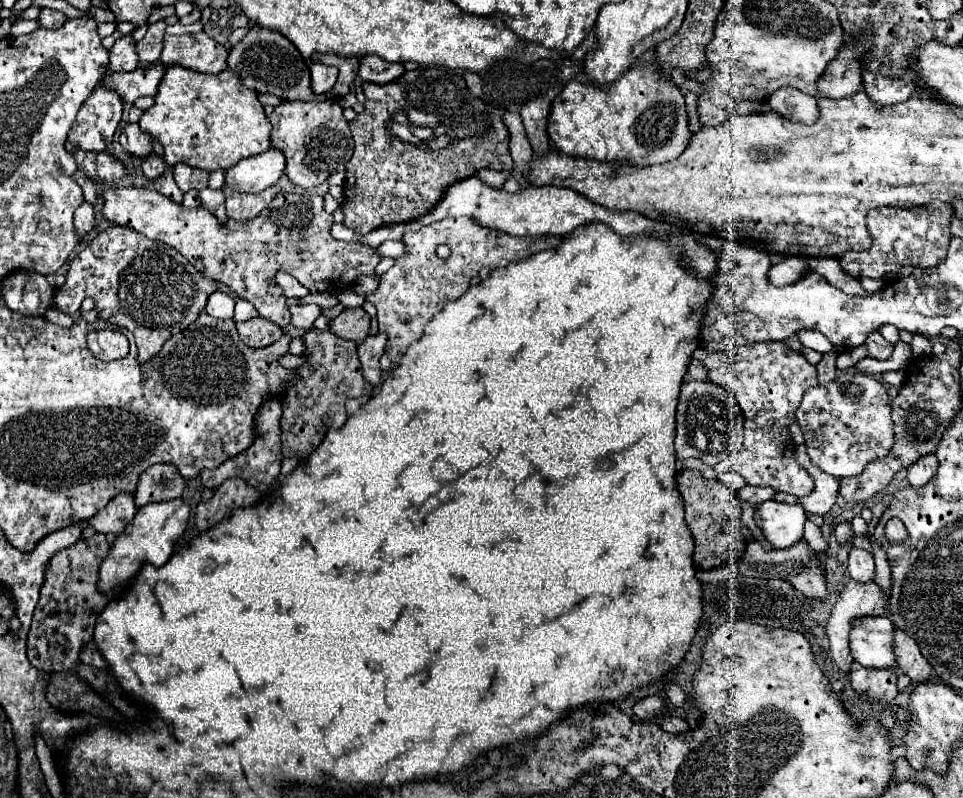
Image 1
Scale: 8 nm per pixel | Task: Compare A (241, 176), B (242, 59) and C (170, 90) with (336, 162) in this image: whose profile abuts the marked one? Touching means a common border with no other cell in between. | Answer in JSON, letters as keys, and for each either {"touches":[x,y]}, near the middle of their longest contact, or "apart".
{"A":{"touches":[284,156]},"B":{"touches":[309,100]},"C":{"touches":[270,131]}}

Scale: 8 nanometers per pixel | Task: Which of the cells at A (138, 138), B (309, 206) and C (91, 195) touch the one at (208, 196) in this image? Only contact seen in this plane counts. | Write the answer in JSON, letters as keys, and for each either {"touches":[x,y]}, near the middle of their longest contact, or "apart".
{"A":"apart","B":{"touches":[214,215]},"C":"apart"}

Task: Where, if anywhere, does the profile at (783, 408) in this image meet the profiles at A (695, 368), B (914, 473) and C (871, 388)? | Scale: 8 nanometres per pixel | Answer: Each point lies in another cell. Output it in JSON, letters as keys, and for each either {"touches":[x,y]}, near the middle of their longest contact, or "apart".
{"A":{"touches":[703,364]},"B":"apart","C":{"touches":[801,399]}}

